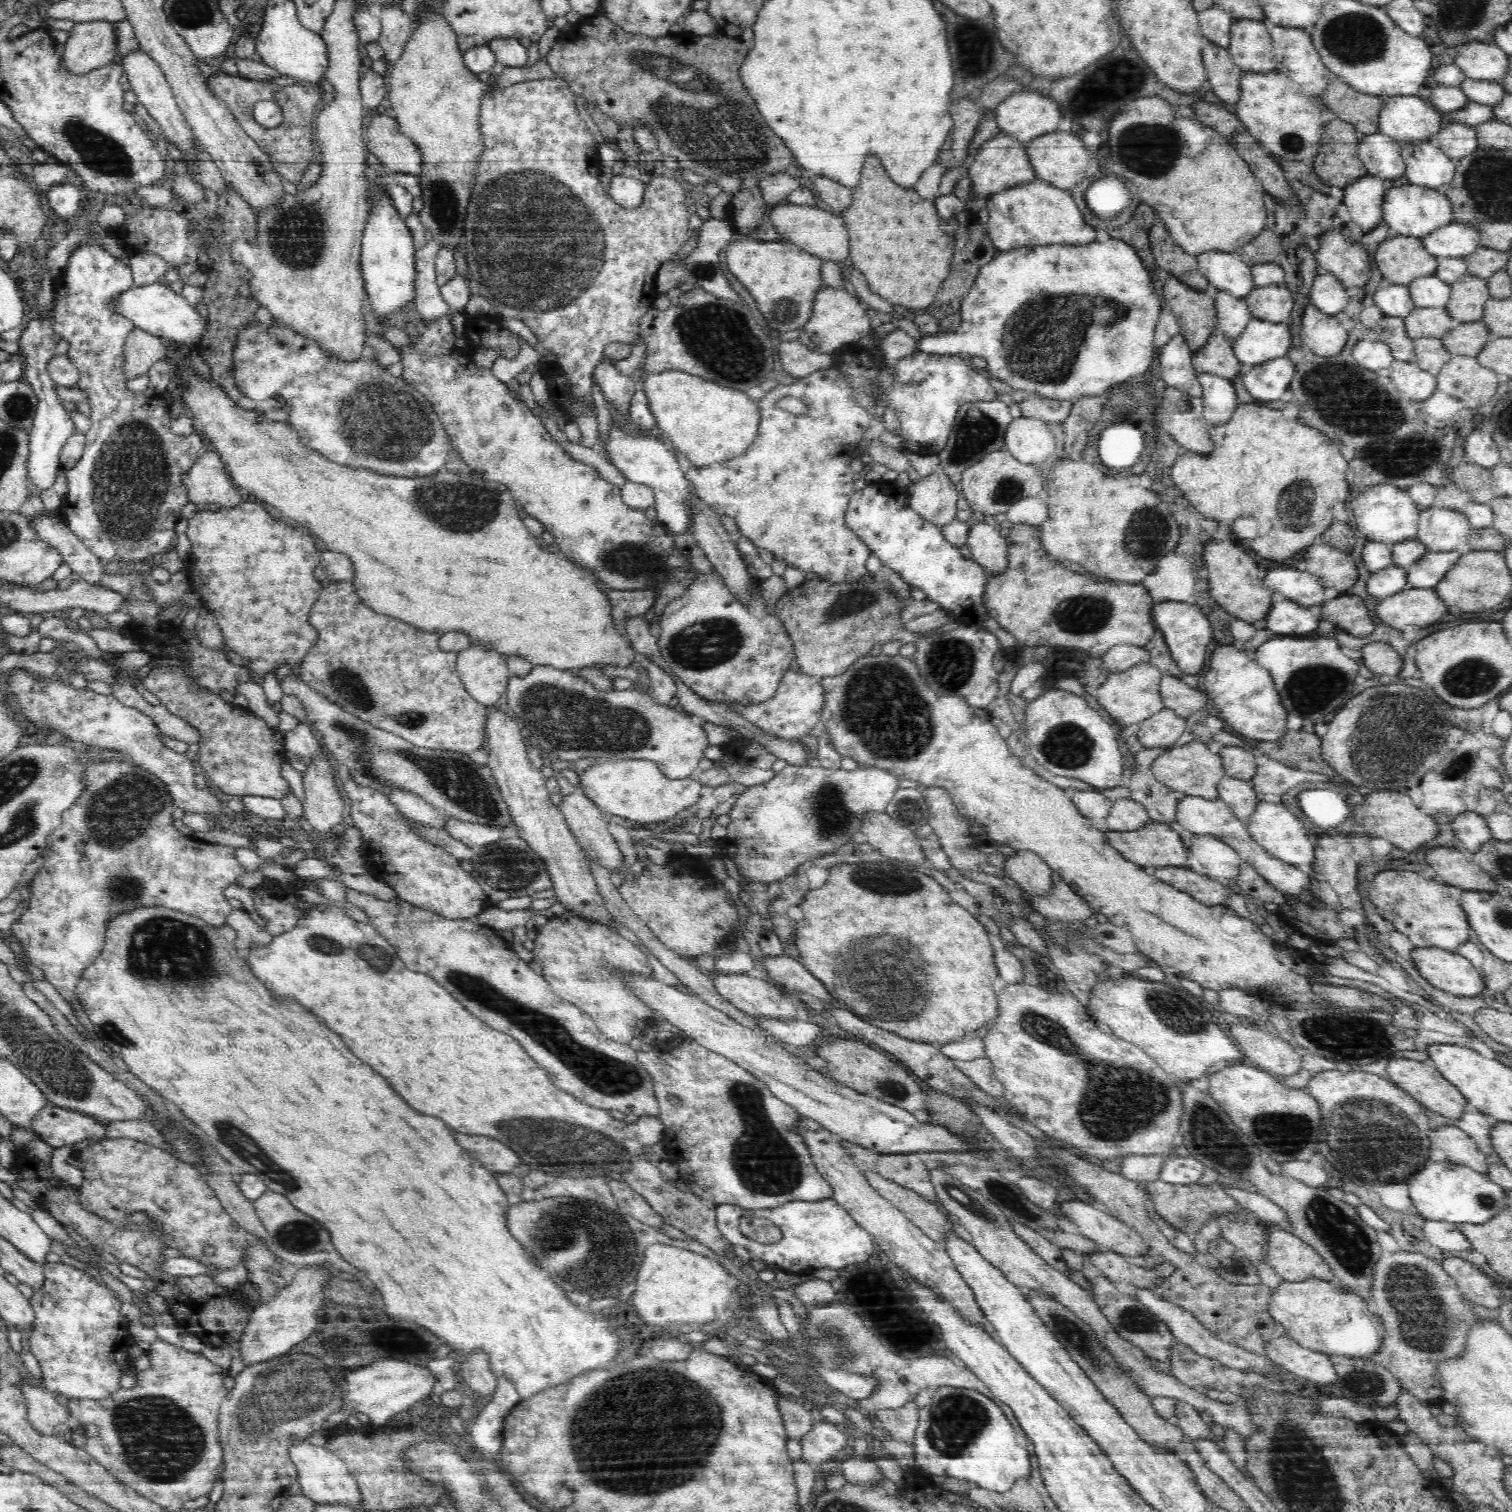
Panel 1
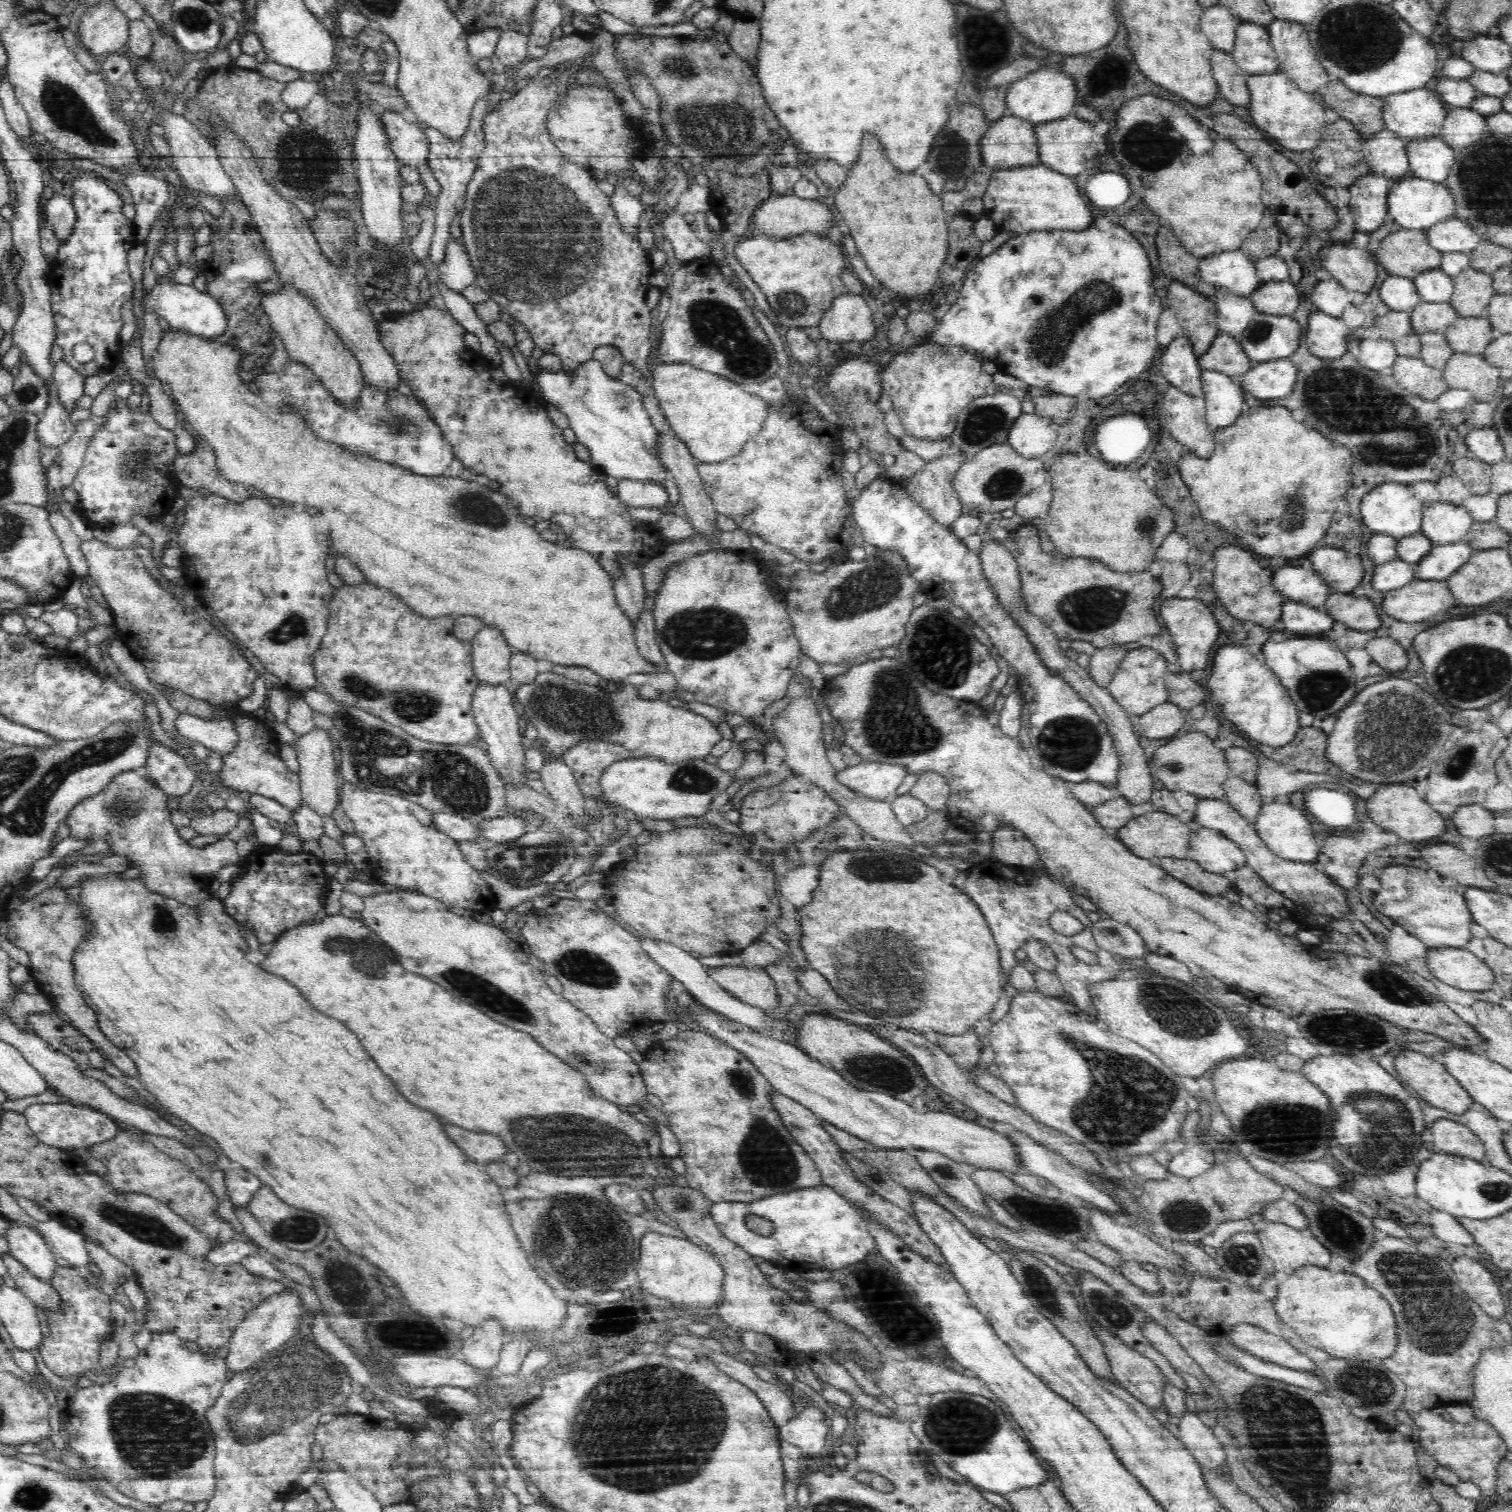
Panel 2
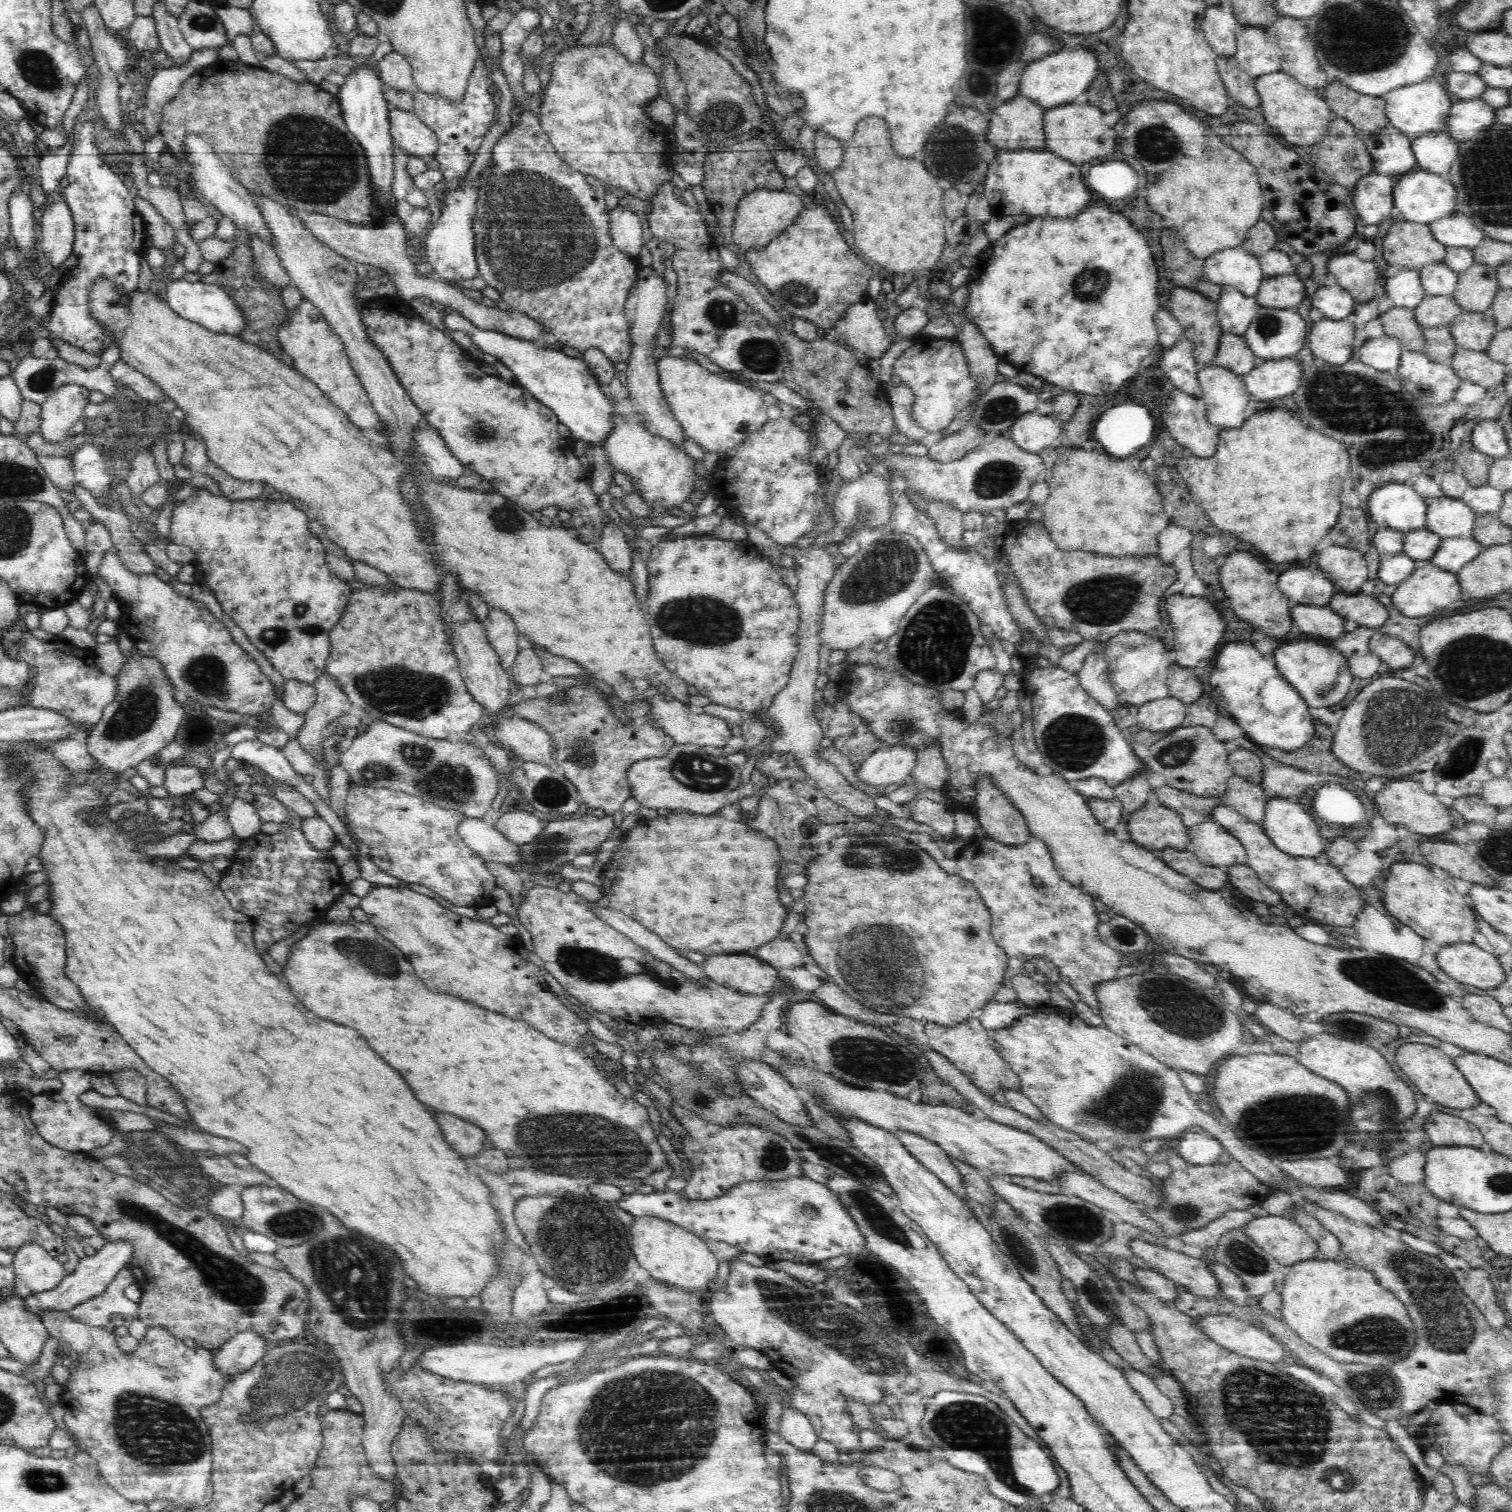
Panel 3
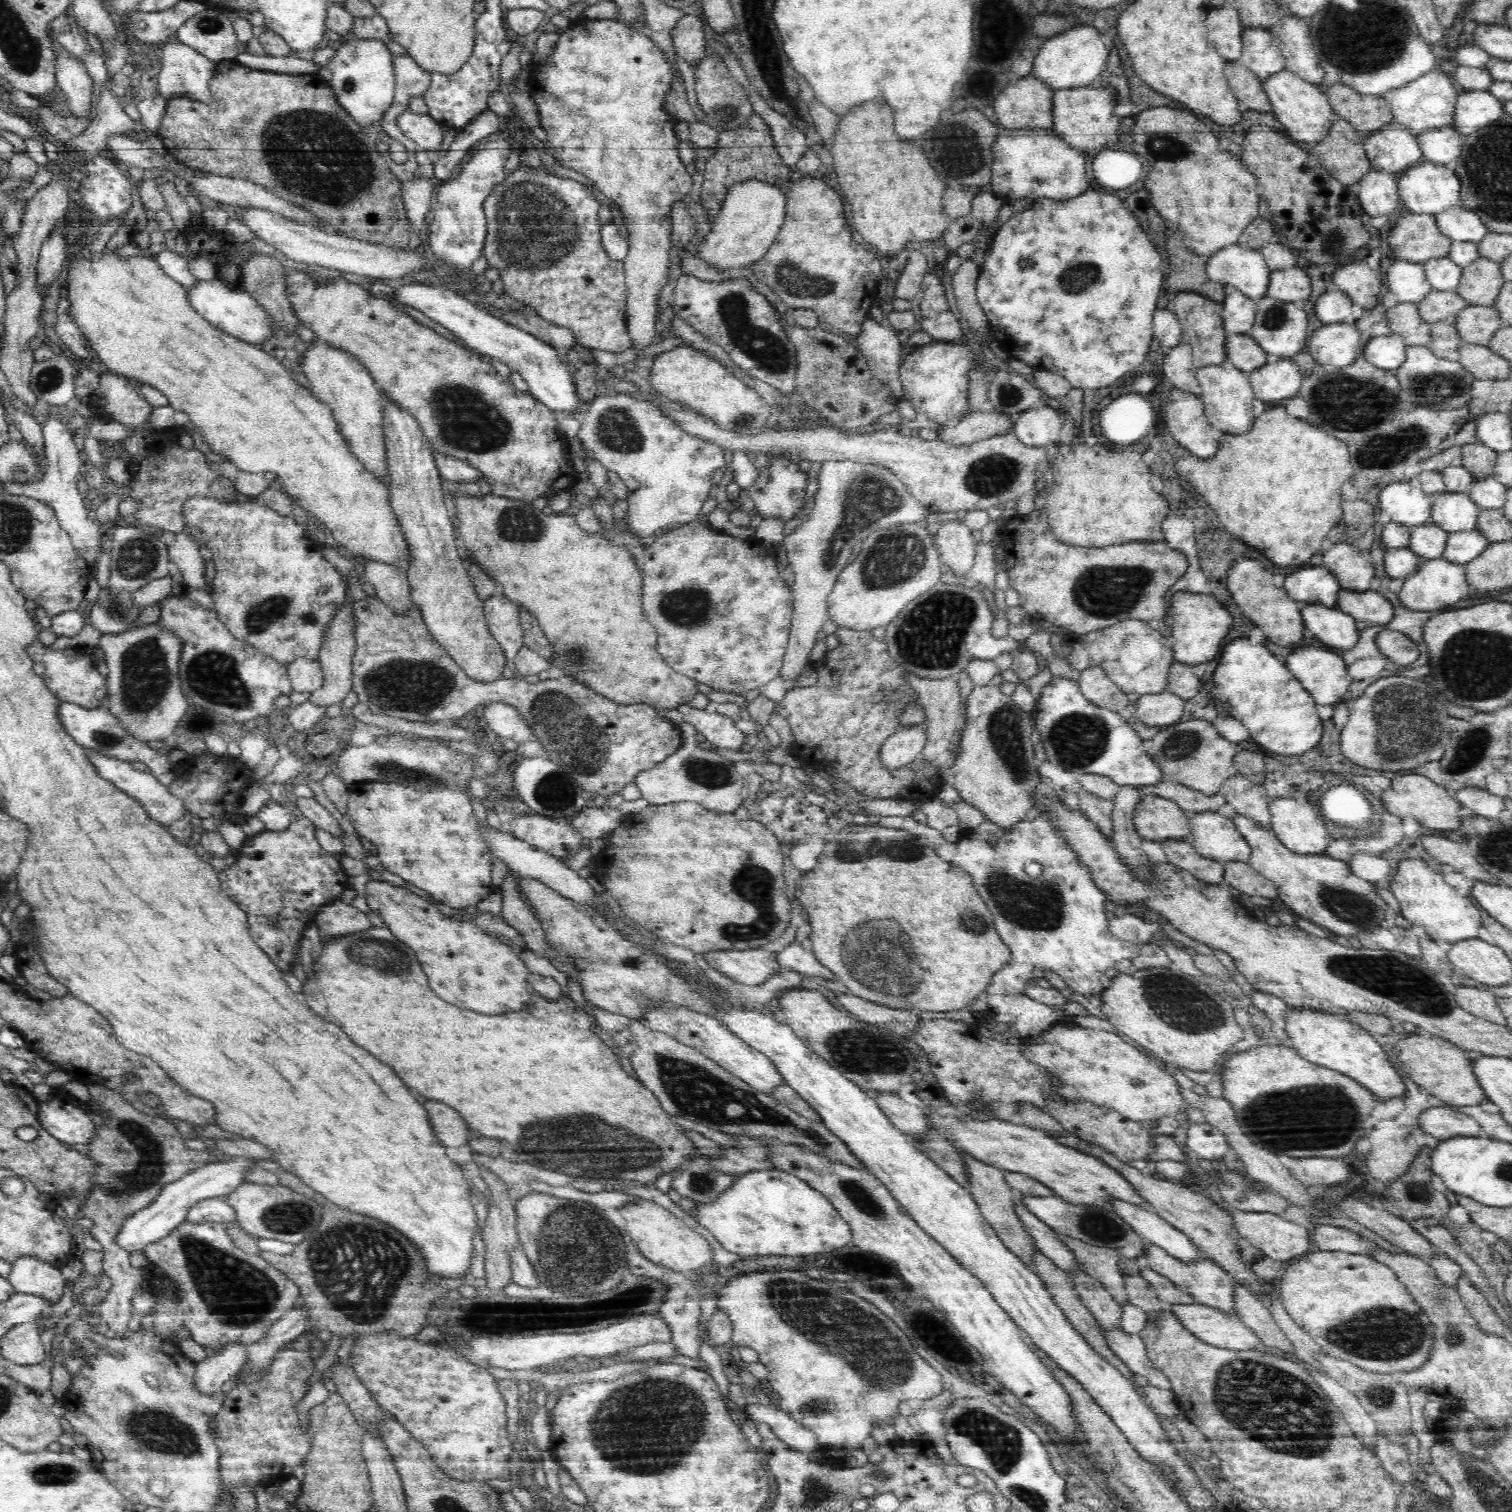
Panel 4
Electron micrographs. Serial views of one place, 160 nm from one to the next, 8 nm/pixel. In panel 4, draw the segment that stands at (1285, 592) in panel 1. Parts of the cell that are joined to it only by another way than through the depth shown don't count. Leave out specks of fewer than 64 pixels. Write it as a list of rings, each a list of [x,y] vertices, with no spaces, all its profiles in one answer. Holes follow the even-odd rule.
[[[1322,565],[1302,568],[1290,574],[1284,582],[1284,588],[1294,600],[1328,607],[1336,607],[1342,590],[1337,577]]]

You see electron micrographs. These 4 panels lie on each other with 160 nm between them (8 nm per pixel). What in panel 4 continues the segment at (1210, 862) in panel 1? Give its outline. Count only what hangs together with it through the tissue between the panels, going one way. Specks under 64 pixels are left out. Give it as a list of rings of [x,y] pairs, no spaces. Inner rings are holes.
[[[1208,812],[1195,814],[1194,818],[1190,820],[1190,824],[1192,825],[1192,832],[1189,837],[1190,843],[1202,857],[1224,864],[1229,861],[1247,863],[1250,859],[1252,849],[1246,838],[1238,833],[1238,828],[1233,820],[1220,816],[1218,812]]]

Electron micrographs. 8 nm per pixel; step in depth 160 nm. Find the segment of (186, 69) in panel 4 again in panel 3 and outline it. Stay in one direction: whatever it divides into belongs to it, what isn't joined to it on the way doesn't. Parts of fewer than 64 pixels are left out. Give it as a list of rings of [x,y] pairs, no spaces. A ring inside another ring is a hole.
[[[164,1],[153,6],[151,17],[155,20],[157,35],[161,48],[167,53],[168,64],[181,65],[194,52],[186,42],[178,26],[178,19],[172,15]]]

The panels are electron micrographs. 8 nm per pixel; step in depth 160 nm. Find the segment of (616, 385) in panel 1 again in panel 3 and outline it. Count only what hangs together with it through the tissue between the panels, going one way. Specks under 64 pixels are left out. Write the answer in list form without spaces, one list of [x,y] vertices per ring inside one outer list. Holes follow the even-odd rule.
[[[458,312],[446,314],[446,326],[450,331],[465,332],[480,351],[496,357],[514,372],[519,386],[526,388],[544,407],[550,408],[558,422],[568,426],[574,440],[582,440],[589,448],[598,448],[602,444],[603,438],[611,431],[609,416],[618,408],[612,406],[608,386],[600,387],[583,358],[572,360],[562,351],[532,346],[525,338],[510,337],[499,330],[480,329]]]

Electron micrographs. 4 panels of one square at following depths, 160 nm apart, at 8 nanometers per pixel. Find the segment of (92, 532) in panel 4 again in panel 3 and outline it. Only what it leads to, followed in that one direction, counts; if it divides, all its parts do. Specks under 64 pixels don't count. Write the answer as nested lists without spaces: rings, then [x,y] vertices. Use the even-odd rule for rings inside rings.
[[[64,384],[41,404],[39,432],[52,443],[70,437],[69,430],[82,418],[93,392],[78,384]]]

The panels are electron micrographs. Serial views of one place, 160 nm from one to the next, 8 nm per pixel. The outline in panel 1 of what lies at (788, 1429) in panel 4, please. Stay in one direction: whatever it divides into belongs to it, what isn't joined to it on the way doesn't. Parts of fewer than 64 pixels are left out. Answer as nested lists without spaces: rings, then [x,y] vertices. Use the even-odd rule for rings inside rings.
[[[818,1415],[810,1432],[798,1438],[798,1441],[802,1443],[802,1459],[815,1466],[820,1466],[828,1462],[830,1458],[834,1459],[838,1452],[847,1451],[848,1446],[846,1445],[849,1438],[848,1433],[842,1433],[828,1421],[828,1416]]]

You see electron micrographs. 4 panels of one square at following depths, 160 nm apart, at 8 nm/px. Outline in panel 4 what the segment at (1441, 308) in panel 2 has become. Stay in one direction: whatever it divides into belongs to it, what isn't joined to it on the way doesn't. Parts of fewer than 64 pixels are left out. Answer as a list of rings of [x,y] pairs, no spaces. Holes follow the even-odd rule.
[[[1432,289],[1420,302],[1419,313],[1422,321],[1436,323],[1453,319],[1470,305],[1457,291]]]

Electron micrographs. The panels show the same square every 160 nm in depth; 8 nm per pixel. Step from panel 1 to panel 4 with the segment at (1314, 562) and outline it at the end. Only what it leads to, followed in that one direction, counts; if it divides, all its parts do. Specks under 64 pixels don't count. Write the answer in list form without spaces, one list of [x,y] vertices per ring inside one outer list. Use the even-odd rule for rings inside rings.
[[[1334,544],[1330,550],[1326,550],[1322,554],[1322,566],[1337,577],[1342,589],[1350,591],[1369,591],[1369,584],[1375,577],[1375,564],[1372,562],[1370,551],[1362,551],[1350,544]]]

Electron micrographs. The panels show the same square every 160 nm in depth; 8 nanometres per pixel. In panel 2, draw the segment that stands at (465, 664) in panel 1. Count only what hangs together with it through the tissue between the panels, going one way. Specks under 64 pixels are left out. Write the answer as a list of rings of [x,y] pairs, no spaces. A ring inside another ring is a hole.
[[[483,627],[471,640],[472,664],[476,680],[504,684],[510,678],[512,650],[500,630]]]

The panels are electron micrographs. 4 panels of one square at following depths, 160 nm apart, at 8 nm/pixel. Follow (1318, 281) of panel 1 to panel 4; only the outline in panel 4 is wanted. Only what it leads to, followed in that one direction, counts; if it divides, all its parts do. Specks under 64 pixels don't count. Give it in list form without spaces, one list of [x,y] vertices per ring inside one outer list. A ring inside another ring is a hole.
[[[1329,288],[1315,302],[1316,317],[1323,324],[1343,322],[1352,314],[1352,305],[1352,300],[1345,292]]]

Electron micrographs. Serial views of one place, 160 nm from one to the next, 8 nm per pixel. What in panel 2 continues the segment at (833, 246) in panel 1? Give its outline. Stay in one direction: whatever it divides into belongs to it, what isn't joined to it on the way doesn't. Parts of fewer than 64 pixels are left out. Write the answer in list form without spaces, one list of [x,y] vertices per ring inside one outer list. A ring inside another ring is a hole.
[[[778,195],[760,203],[754,210],[754,226],[768,234],[771,241],[784,240],[789,237],[798,236],[799,233],[808,231],[828,232],[832,230],[834,214],[824,203],[816,200],[803,199],[796,195]]]

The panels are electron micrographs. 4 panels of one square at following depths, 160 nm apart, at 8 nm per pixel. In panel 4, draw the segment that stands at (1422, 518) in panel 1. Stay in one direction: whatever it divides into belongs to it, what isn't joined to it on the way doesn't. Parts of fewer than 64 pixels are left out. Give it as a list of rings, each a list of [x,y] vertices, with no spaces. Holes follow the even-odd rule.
[[[1442,492],[1433,495],[1430,522],[1440,524],[1448,532],[1476,528],[1481,508],[1467,493]]]

